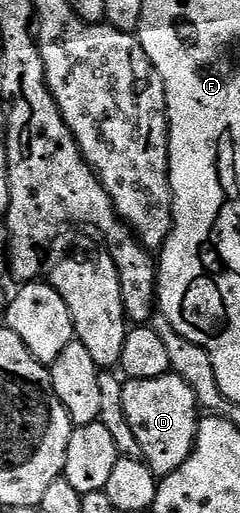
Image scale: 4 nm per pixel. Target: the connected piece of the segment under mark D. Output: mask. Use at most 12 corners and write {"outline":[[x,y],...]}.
{"outline":[[128,380],[123,413],[154,475],[175,473],[197,436],[191,385]]}

